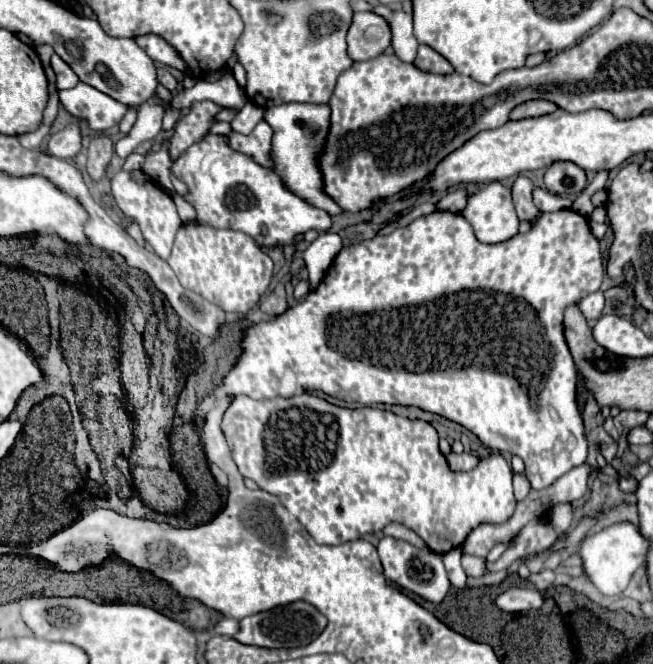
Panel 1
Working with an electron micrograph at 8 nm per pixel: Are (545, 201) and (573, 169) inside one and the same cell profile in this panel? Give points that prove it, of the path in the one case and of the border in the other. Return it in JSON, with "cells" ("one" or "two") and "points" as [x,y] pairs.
{"cells":"two","points":[[542,185],[544,189],[547,189],[549,192],[552,192],[553,194],[574,198]]}

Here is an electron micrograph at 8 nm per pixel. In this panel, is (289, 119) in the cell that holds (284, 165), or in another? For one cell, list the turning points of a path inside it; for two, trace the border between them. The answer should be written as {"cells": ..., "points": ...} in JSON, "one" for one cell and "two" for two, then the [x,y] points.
{"cells":"one","points":[[286,142]]}

